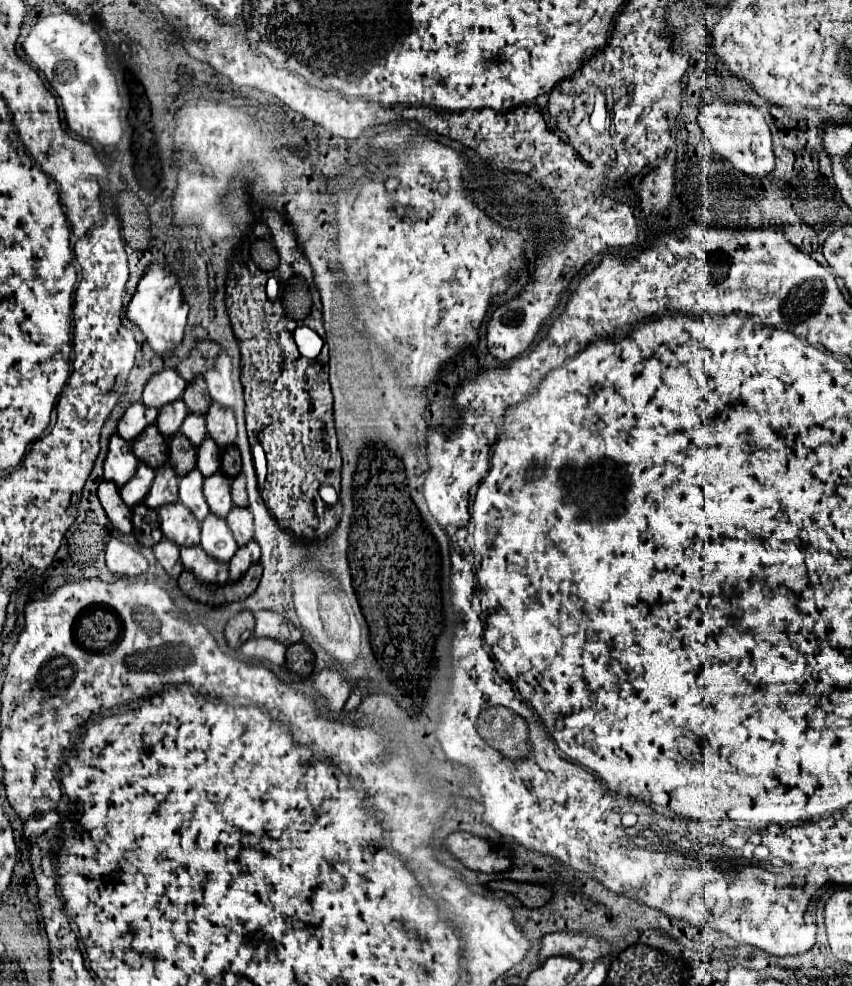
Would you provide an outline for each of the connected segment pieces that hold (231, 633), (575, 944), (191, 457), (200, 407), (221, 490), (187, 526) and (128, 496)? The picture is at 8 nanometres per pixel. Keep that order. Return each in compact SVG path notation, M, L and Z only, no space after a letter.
M244 610L244 612L236 614L226 624L226 630L224 630L228 646L234 648L234 650L238 650L246 640L252 638L252 630L254 630L254 616L252 616L252 612Z
M548 934L542 938L538 958L540 964L544 964L552 956L574 956L578 962L592 962L606 956L608 950L610 946L606 942L598 942L582 934Z
M178 432L168 440L168 464L174 468L178 476L186 476L196 468L196 448L188 442L188 438Z
M198 376L194 382L186 386L186 394L182 394L184 404L192 414L206 414L210 408L210 394L206 388L206 382L202 376Z
M216 472L214 476L204 480L204 496L206 496L206 502L208 502L212 514L226 518L228 512L232 510L230 480L222 472Z
M176 502L174 506L162 506L158 516L164 538L170 538L178 546L200 544L200 524L184 504Z
M140 464L136 476L134 476L126 486L120 488L122 500L124 500L130 508L132 508L132 506L138 506L140 502L144 502L146 494L150 492L152 482L154 482L154 470L150 470L148 466Z

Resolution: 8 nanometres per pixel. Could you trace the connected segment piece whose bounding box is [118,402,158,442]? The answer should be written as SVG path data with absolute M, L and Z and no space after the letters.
M140 402L132 404L122 416L122 420L118 422L118 434L126 442L132 442L134 438L138 438L138 434L142 434L142 430L146 430L146 426L156 424L156 416L158 416L158 410L150 410Z

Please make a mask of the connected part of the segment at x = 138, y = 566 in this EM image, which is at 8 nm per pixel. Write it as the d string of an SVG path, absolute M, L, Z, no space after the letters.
M112 538L106 548L106 566L110 572L124 576L124 578L136 578L148 570L146 558L130 548L128 544Z

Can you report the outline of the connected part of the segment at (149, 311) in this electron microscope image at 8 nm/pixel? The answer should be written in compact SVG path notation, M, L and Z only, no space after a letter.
M152 264L146 270L146 274L142 276L142 280L136 288L136 294L132 296L132 300L128 304L126 316L132 324L136 324L142 330L148 346L152 348L152 352L156 356L164 356L166 352L174 352L182 342L186 316L188 316L188 306L182 300L180 286L178 286L178 280L174 278L174 274L170 274L170 270L164 266Z

